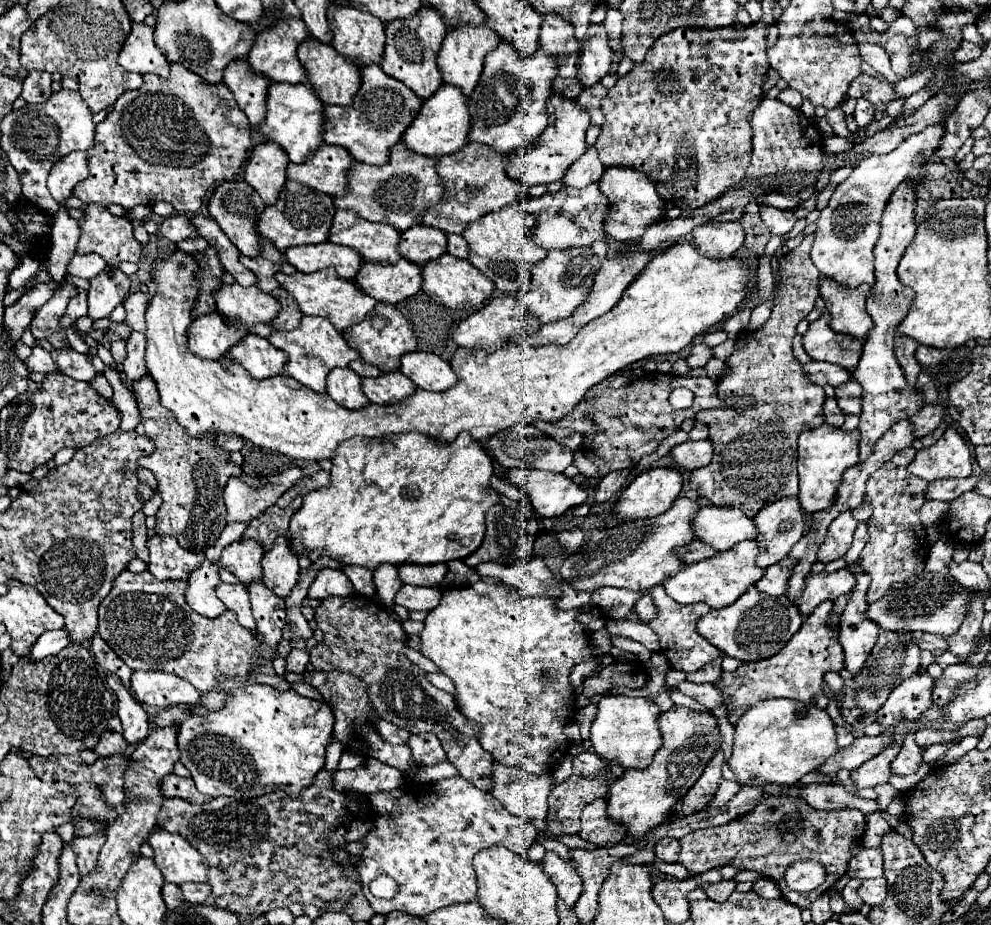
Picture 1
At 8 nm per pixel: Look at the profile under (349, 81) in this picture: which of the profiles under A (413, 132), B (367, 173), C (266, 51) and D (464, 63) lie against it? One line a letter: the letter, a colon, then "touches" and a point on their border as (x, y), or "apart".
A: apart
B: apart
C: touches (299, 59)
D: apart

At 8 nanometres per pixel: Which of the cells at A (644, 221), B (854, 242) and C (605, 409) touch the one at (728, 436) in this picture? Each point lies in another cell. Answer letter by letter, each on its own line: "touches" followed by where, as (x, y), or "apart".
A: apart
B: touches (811, 259)
C: touches (717, 393)

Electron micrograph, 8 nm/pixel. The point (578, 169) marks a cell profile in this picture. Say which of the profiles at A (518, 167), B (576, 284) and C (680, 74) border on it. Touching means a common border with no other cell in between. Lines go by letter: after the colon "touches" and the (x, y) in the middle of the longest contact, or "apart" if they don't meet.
A: touches (573, 162)
B: apart
C: touches (598, 156)

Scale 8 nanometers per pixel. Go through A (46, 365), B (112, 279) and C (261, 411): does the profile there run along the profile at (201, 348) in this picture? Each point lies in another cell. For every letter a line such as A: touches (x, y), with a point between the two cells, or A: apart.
A: apart
B: apart
C: touches (192, 352)

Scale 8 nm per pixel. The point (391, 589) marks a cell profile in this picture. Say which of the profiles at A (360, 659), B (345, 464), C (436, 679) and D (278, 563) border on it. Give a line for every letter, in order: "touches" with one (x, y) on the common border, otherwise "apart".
A: touches (382, 601)
B: touches (386, 563)
C: apart
D: apart

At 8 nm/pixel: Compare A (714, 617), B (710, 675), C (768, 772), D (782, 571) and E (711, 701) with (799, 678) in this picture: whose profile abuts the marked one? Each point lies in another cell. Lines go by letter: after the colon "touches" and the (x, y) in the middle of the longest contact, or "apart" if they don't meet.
A: touches (779, 649)
B: touches (718, 678)
C: touches (780, 697)
D: apart
E: touches (722, 695)

